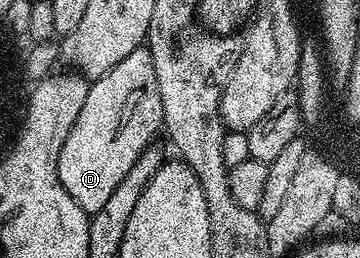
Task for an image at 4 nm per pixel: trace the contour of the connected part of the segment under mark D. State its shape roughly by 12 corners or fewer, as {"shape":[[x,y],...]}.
{"shape":[[149,49],[90,82],[60,148],[64,192],[100,212],[163,129]]}

